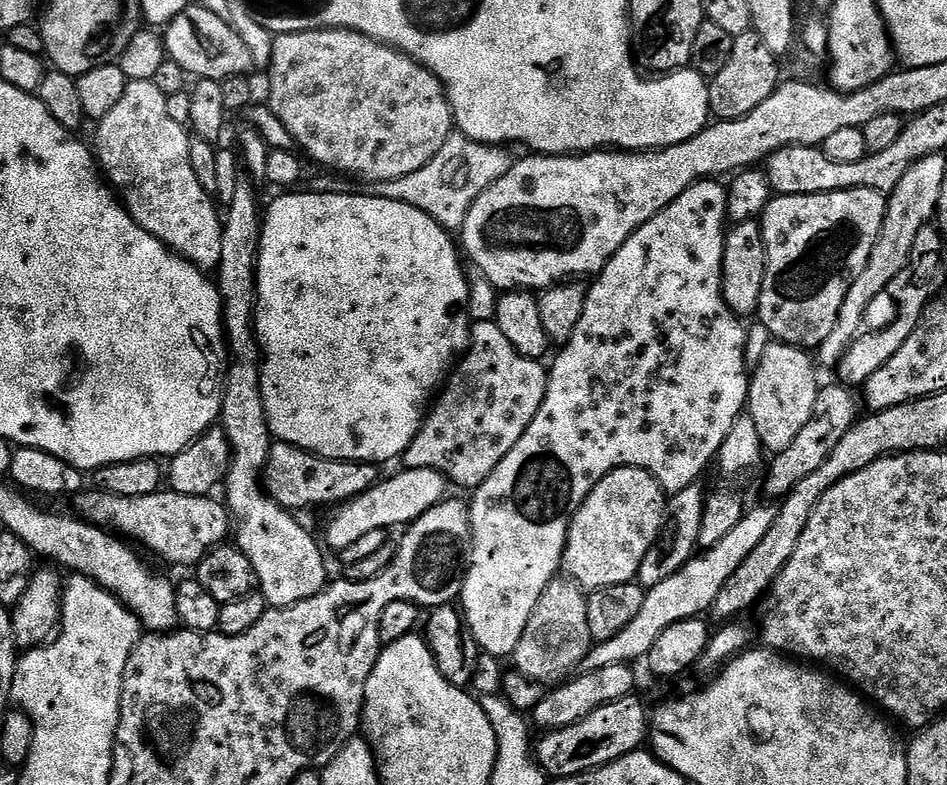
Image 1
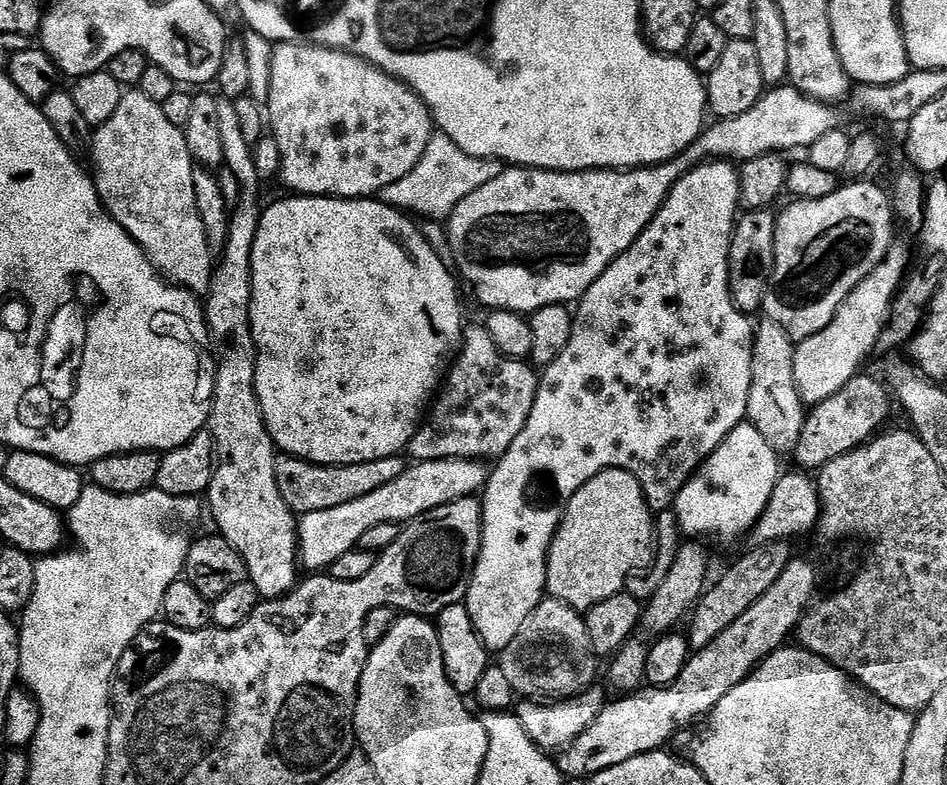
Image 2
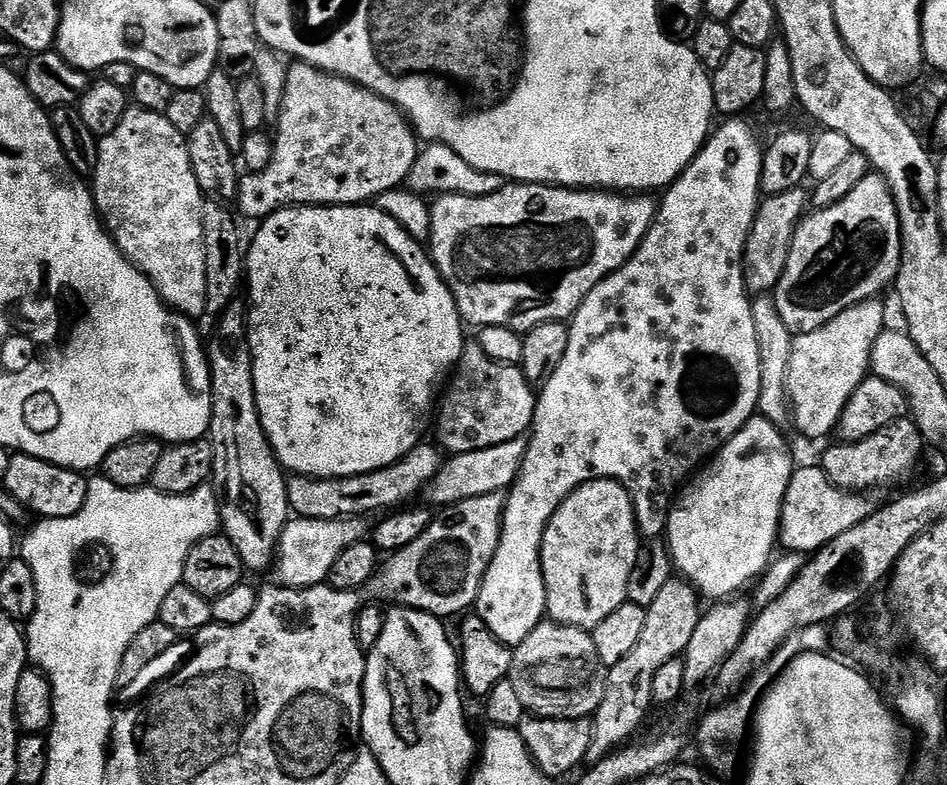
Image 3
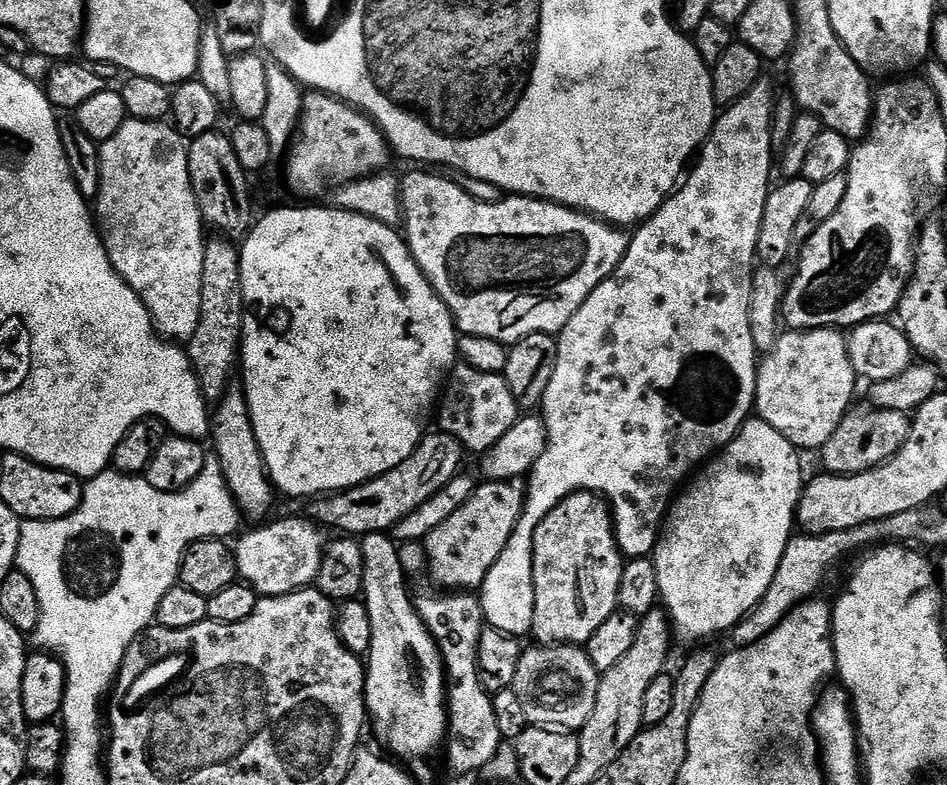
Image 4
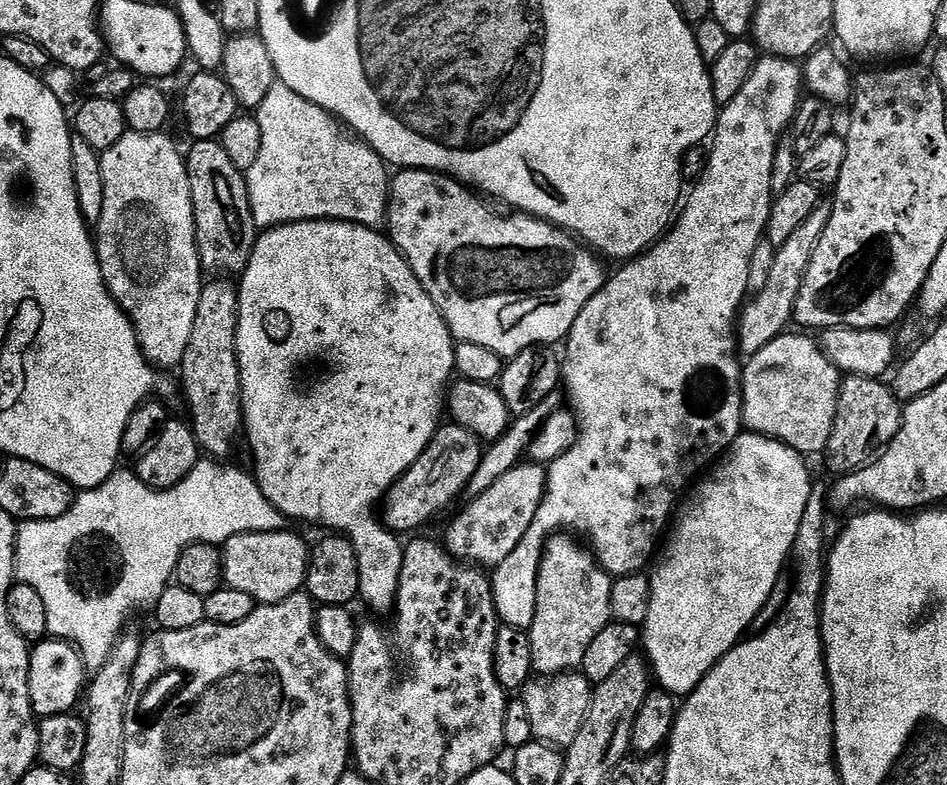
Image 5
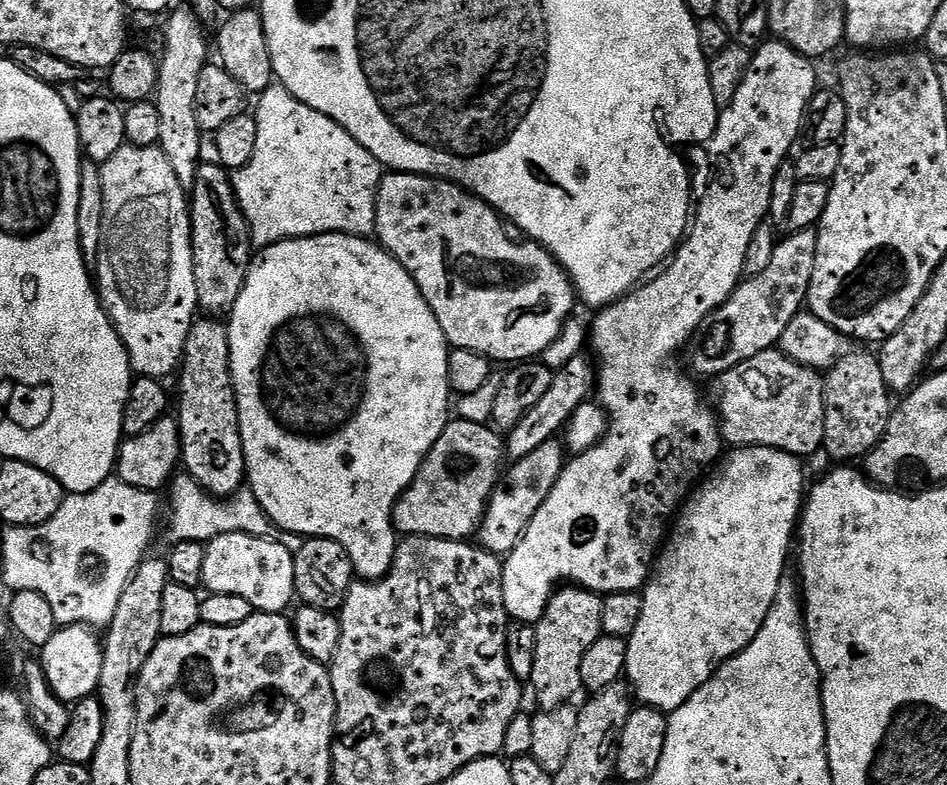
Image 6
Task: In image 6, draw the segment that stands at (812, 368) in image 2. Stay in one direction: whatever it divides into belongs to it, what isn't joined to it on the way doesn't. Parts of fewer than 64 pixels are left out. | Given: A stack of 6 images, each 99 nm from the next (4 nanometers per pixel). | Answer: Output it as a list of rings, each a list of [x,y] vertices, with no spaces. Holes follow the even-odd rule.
[[[779,350],[771,352],[763,352],[754,358],[750,358],[746,362],[742,362],[732,372],[726,372],[719,377],[718,384],[720,384],[720,408],[718,404],[718,419],[720,421],[720,431],[727,443],[732,446],[755,446],[757,448],[777,448],[783,452],[789,452],[792,456],[799,456],[807,458],[813,456],[815,452],[823,445],[824,442],[824,382],[819,371],[813,370],[799,364],[785,356]]]

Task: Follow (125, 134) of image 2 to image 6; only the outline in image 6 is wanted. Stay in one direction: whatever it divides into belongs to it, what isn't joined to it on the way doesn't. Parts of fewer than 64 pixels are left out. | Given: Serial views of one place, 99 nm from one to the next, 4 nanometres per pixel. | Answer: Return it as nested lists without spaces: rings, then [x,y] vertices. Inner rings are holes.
[[[128,144],[114,158],[110,158],[100,170],[102,178],[102,198],[104,199],[104,209],[102,210],[102,242],[98,246],[98,258],[94,269],[94,284],[98,289],[101,304],[108,311],[108,317],[118,330],[122,342],[128,351],[128,357],[132,363],[132,371],[136,376],[149,376],[158,381],[163,381],[164,376],[168,376],[172,371],[175,373],[181,367],[184,358],[184,347],[186,338],[190,334],[192,325],[198,316],[198,286],[194,278],[194,258],[192,257],[192,217],[190,215],[190,200],[186,195],[186,190],[178,182],[178,174],[170,166],[170,158],[161,148],[139,148],[133,144]]]

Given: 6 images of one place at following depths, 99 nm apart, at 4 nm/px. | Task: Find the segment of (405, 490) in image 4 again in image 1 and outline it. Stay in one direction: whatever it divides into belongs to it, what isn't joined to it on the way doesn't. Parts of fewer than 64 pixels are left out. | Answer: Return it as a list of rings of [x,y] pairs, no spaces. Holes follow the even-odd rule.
[[[276,442],[268,455],[262,483],[264,491],[282,507],[297,510],[296,508],[316,508],[319,504],[346,504],[371,490],[381,479],[380,472],[377,465],[361,460],[331,460],[325,456],[315,456],[313,452],[307,452],[293,444]]]

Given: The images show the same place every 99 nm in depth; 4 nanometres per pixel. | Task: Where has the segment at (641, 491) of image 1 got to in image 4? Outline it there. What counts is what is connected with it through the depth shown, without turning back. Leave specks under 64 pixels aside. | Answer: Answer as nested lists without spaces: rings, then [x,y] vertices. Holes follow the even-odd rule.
[[[576,492],[554,506],[534,534],[534,618],[531,639],[537,645],[587,645],[590,634],[618,608],[618,582],[626,560],[616,545],[614,517],[595,492]]]

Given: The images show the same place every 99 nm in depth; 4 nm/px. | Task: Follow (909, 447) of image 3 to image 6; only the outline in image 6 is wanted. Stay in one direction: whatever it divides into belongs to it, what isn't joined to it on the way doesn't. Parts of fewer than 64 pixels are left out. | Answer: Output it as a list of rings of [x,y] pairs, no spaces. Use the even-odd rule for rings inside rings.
[[[845,351],[836,365],[827,369],[824,382],[824,442],[822,447],[836,462],[856,462],[883,440],[894,407],[893,393],[882,378],[882,366],[868,352]]]

